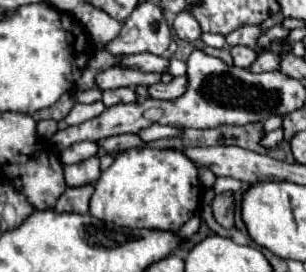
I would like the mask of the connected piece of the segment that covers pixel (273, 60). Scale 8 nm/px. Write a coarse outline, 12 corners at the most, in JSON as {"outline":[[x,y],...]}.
{"outline":[[262,53],[248,69],[250,73],[274,71],[276,53]]}

